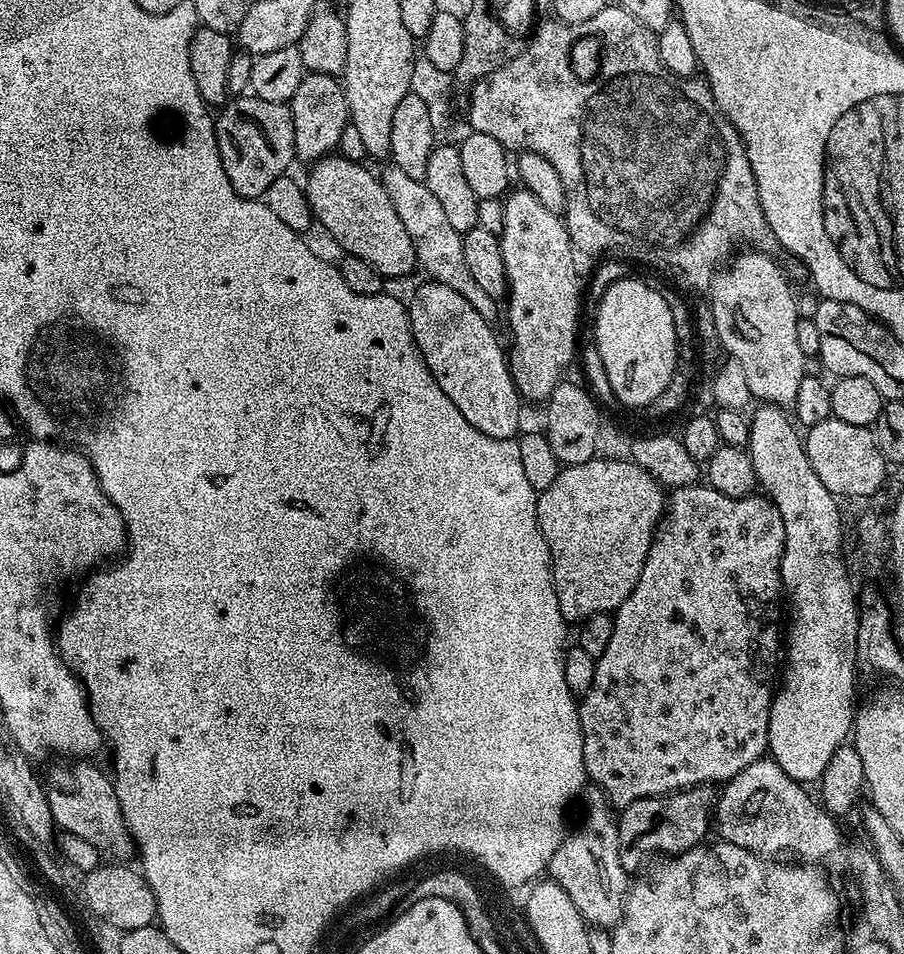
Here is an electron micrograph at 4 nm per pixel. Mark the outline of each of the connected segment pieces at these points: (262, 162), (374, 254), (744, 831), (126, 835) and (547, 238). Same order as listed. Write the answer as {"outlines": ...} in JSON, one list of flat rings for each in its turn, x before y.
{"outlines":[[[240,94,229,99,219,112,214,120,216,141,222,170,226,170,230,186,234,186,239,196,251,200,263,197,270,182,285,175,296,160,291,107,287,103,266,102,251,94]],[[329,154,315,161,309,167,312,169,308,172,308,184,306,180,303,185,312,215,315,223,326,226,326,230,338,238,347,255,370,262,385,278,404,276,417,267,414,242,410,242,406,226,402,226,398,214,394,214,394,206,390,206,390,198,386,198,379,175,364,166,339,154]],[[771,758,750,762,719,789,714,809,715,835,727,844,742,846,756,856,824,862,840,848,840,828,833,816,799,780,790,778]],[[76,758,71,762,56,762,56,765,49,770,48,780,46,776,46,791,50,802,50,814,54,818,57,829,74,834,84,839,85,842,90,842,90,846,94,846,105,857,115,858,120,862,127,861,129,859,127,856,133,855,134,845,130,830,124,821,122,806,118,806,115,783,110,779,107,771,104,773,102,769,95,768,94,765,87,764,84,760,87,759]],[[523,186,503,197,500,249,504,263,508,332,512,335,510,367,516,389,525,401,547,401,578,352,576,319,582,316,582,288,576,285,576,260,568,227]]]}

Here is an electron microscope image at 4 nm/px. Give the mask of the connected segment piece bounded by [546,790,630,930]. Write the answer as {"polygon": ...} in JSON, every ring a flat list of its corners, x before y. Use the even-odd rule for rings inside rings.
{"polygon":[[590,792,583,797,584,821,581,822,580,828,574,829,573,832,571,829,565,835,558,850,554,850,546,872,555,884,566,890,570,902,578,906,578,914,582,914,585,924,593,928,611,930,616,927,624,913,630,876,624,871,618,858,618,830,613,805,609,804,608,797,603,792]]}

